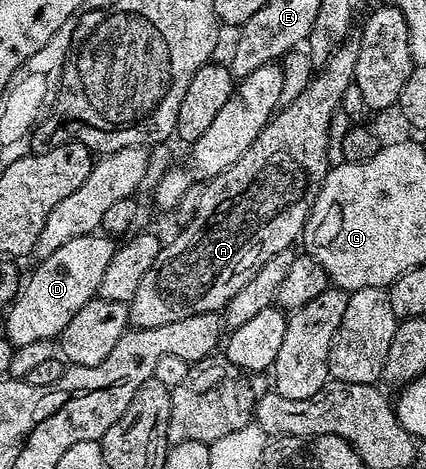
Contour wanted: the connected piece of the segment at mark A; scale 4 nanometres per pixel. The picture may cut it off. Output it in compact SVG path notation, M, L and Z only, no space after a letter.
M350 37L334 49L306 88L270 118L251 149L247 149L247 153L243 153L243 157L222 175L216 175L204 184L205 192L197 199L194 219L170 243L162 246L159 257L155 257L155 265L151 265L143 281L139 281L139 289L129 303L129 322L134 328L171 325L171 321L183 321L183 317L220 312L227 301L251 281L254 273L271 261L271 257L290 250L294 246L292 243L298 242L315 205L315 197L319 197L319 189L329 172L329 129L340 108L343 93L353 82L355 61L359 61L359 38Z

